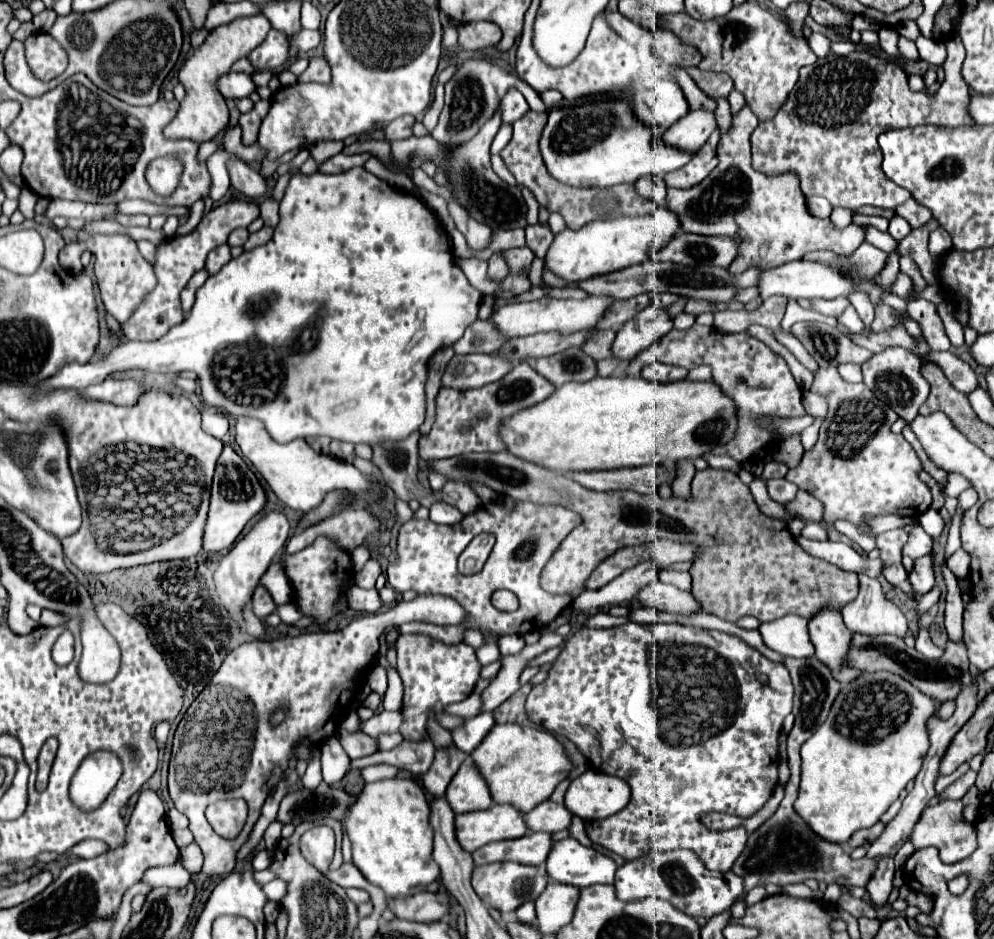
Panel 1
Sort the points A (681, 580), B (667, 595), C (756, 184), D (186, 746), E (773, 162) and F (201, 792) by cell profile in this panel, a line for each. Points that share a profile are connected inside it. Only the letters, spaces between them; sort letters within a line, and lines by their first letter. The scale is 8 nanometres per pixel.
A
B
C
D F
E

